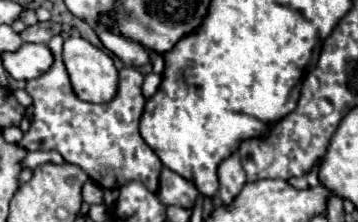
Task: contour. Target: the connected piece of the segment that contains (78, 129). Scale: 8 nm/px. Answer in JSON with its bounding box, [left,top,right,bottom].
[19,36,163,192]

